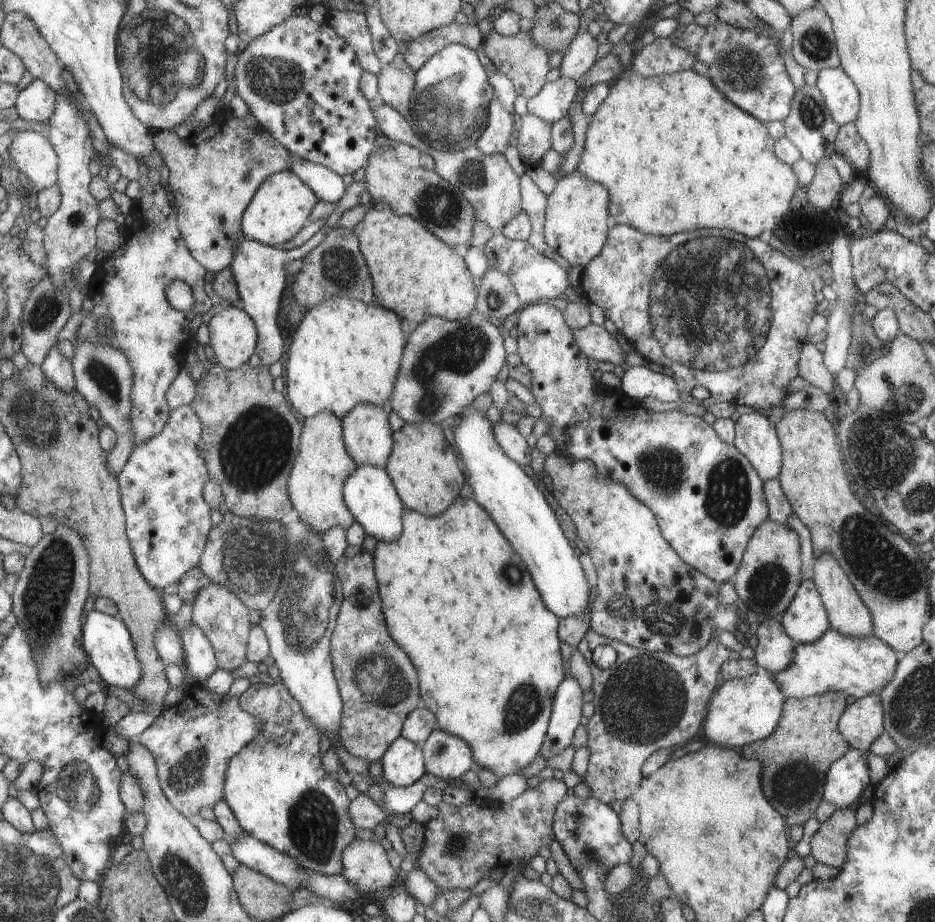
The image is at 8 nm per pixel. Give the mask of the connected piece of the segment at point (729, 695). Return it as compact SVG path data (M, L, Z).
M761 668L755 674L723 681L711 695L701 738L707 738L711 744L739 750L774 731L782 716L784 700L781 686L769 672Z

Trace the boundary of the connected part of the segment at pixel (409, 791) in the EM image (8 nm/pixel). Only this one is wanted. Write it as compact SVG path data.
M427 773L423 775L421 779L417 779L413 784L406 787L389 787L385 790L384 794L384 806L389 812L395 812L397 814L403 814L409 812L412 806L419 802L423 793L429 787L439 789L442 791L448 782L446 779L442 779L432 774Z

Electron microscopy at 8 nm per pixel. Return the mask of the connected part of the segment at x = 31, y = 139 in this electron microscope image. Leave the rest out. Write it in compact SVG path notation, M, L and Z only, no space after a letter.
M19 131L9 150L37 192L58 184L60 162L54 144L47 135Z

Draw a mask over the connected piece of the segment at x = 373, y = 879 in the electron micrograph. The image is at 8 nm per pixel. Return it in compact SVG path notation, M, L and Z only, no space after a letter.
M357 838L344 852L344 874L347 880L363 893L378 893L391 886L395 876L395 870L389 864L387 850L381 846L379 840L364 841Z

